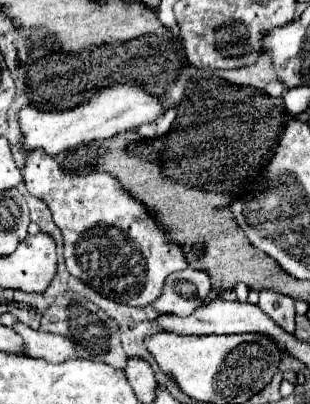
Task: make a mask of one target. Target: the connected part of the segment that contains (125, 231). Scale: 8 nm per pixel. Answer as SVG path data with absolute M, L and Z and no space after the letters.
M32 150L26 158L24 184L34 198L46 202L52 212L54 224L60 228L64 236L64 260L68 272L100 296L120 304L142 308L160 296L162 284L168 274L188 268L182 248L172 242L172 236L160 226L154 210L142 206L142 202L138 202L128 190L122 190L118 178L114 178L112 174L92 172L88 176L78 176L72 172L64 172L54 156L46 154L44 150Z

